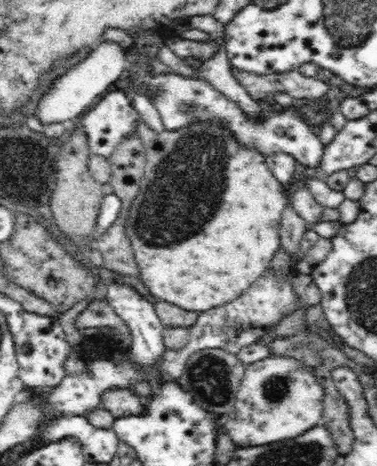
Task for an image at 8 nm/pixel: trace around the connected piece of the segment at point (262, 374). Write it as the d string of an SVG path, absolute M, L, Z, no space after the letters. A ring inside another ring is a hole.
M268 356L262 361L245 366L245 374L235 394L236 402L230 414L220 414L218 424L237 448L254 447L264 443L280 442L282 439L295 439L322 422L324 390L318 382L314 367L291 356Z

